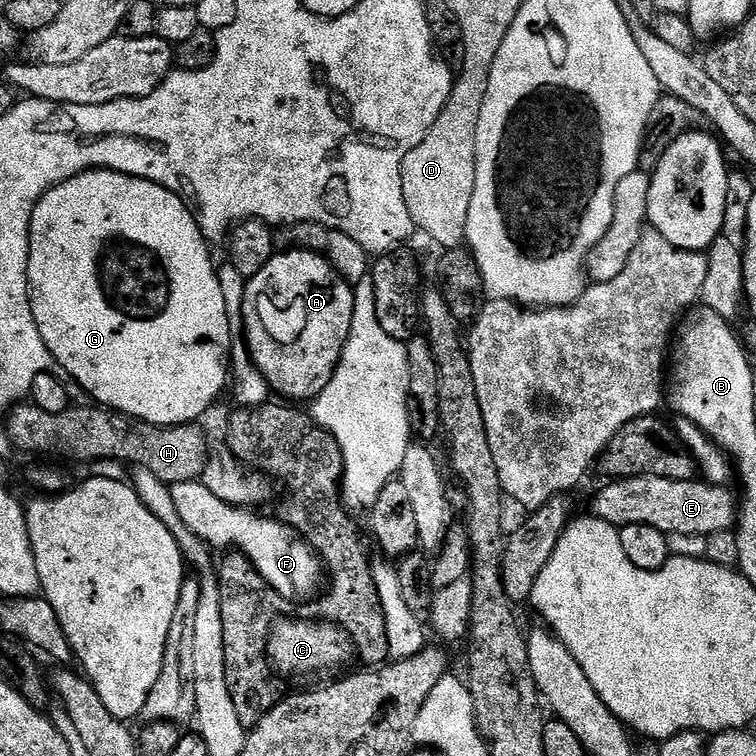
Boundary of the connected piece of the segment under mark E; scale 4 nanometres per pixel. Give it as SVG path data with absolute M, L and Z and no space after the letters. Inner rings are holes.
M630 476L627 478L616 478L605 488L600 488L596 492L596 497L592 500L592 508L590 508L591 515L596 516L602 522L610 522L616 528L625 528L626 526L654 526L654 530L662 530L665 534L686 534L687 536L702 536L705 538L713 538L719 532L724 532L733 527L738 520L738 496L735 491L731 492L731 487L723 484L705 484L703 479L697 478L695 480L671 480L670 478L658 478L657 476Z

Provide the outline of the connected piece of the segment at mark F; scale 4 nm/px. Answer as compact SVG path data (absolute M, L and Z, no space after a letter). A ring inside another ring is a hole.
M200 480L178 482L170 486L174 506L182 522L198 534L209 549L239 550L256 568L256 573L269 589L272 588L284 600L308 600L316 592L322 580L322 564L305 540L297 537L296 531L279 518L263 520L256 510L239 508L206 490Z

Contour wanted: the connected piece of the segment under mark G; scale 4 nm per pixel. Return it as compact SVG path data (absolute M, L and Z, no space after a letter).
M93 168L69 180L56 184L36 204L30 222L30 254L28 255L28 297L32 299L34 322L38 322L38 334L56 359L59 371L73 376L97 405L119 412L133 420L145 420L148 424L167 426L191 424L208 412L208 407L220 396L230 380L230 353L234 331L228 321L228 300L220 285L220 276L212 265L208 253L209 241L205 240L192 209L178 194L166 190L149 180L112 172L108 168Z

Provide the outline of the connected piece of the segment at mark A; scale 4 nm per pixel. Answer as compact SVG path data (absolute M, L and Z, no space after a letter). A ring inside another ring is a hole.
M306 250L277 251L270 262L258 270L258 274L247 277L245 284L248 285L244 288L242 332L248 338L248 353L264 375L269 389L288 402L315 400L322 390L326 390L348 341L356 301L353 285L342 279L338 270L334 270L327 255Z

